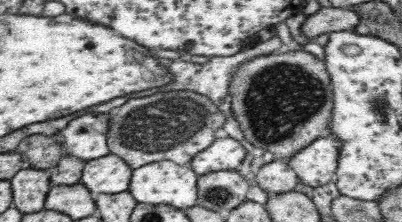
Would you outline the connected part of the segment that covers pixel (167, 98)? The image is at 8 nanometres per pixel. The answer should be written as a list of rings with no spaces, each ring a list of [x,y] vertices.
[[[153,91],[149,97],[129,99],[123,107],[111,111],[111,123],[108,123],[107,143],[111,153],[119,155],[129,163],[131,169],[143,167],[148,163],[169,160],[179,165],[189,162],[204,149],[207,149],[215,139],[215,131],[226,122],[222,111],[205,95],[194,91]]]

